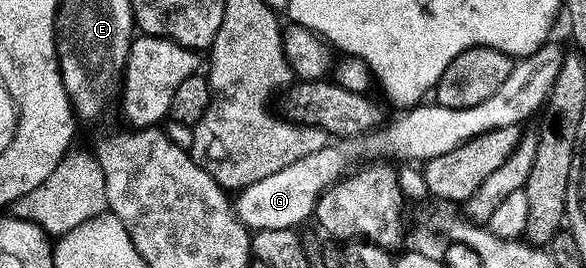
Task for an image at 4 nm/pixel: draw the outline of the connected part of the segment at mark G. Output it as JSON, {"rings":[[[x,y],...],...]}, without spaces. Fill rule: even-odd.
{"rings":[[[551,39],[535,54],[518,60],[498,93],[481,105],[472,106],[471,109],[455,110],[440,107],[436,103],[424,104],[412,108],[391,127],[386,126],[369,138],[345,139],[326,144],[318,153],[311,153],[282,173],[259,181],[257,185],[249,186],[240,192],[237,197],[239,201],[236,200],[235,203],[235,214],[253,233],[274,229],[296,230],[308,217],[310,220],[316,212],[318,201],[329,188],[340,182],[342,177],[357,165],[355,164],[357,161],[364,162],[363,159],[369,154],[379,157],[381,153],[389,153],[403,159],[419,159],[419,162],[425,163],[443,153],[454,152],[467,141],[494,132],[495,129],[522,126],[536,112],[538,114],[548,102],[550,91],[554,88],[559,72],[565,64],[566,54],[566,48],[563,49],[556,39]]]}

